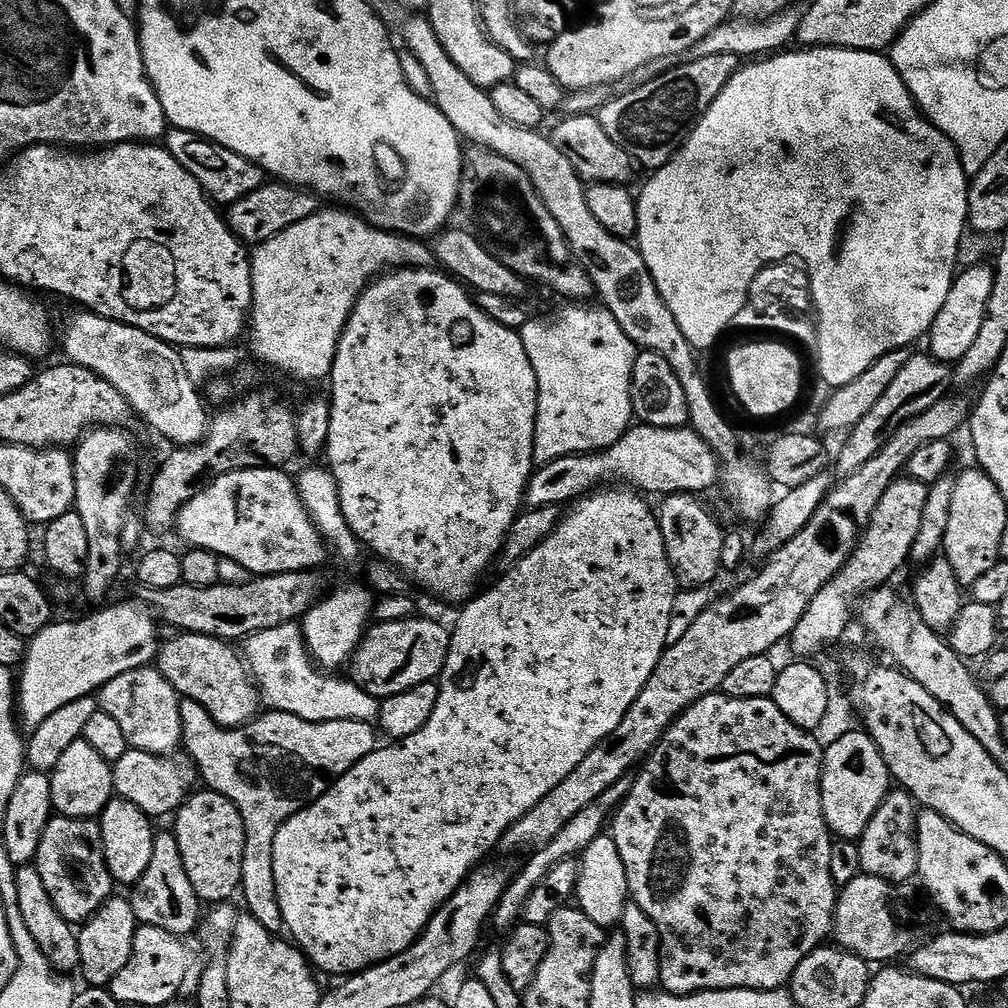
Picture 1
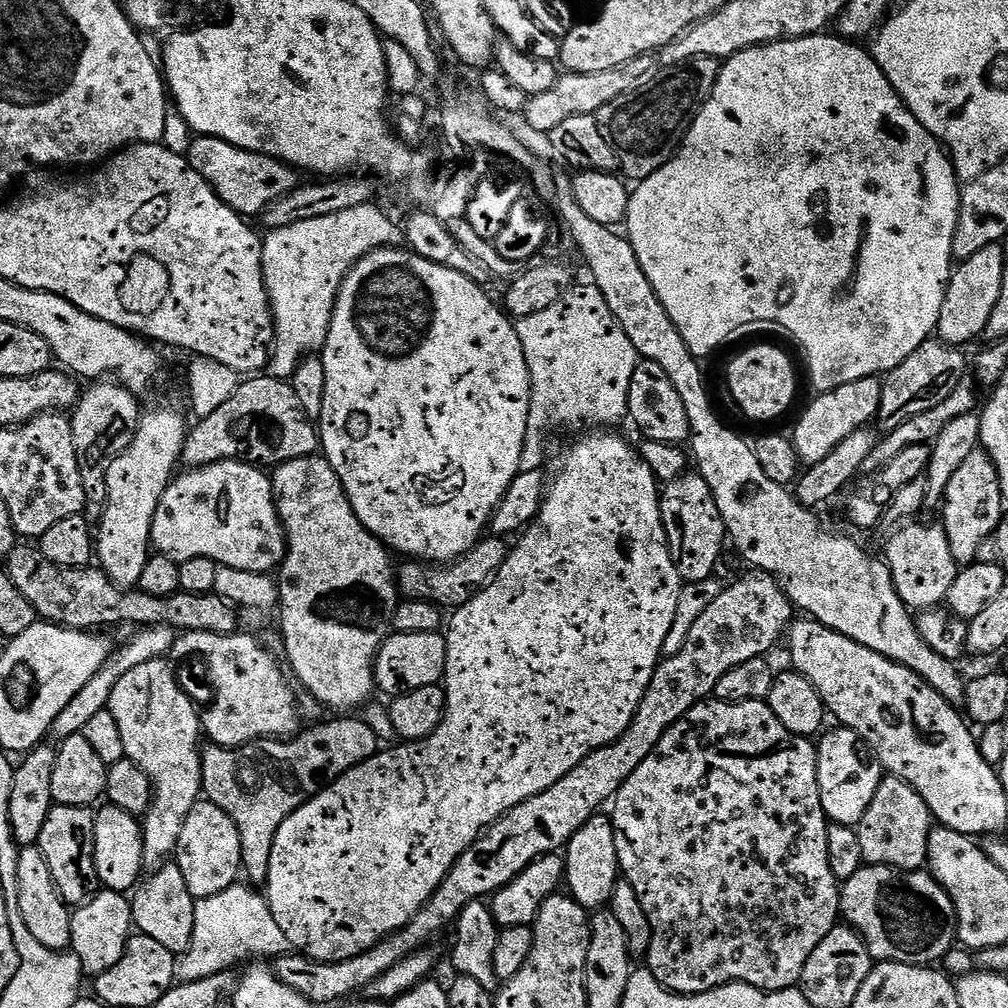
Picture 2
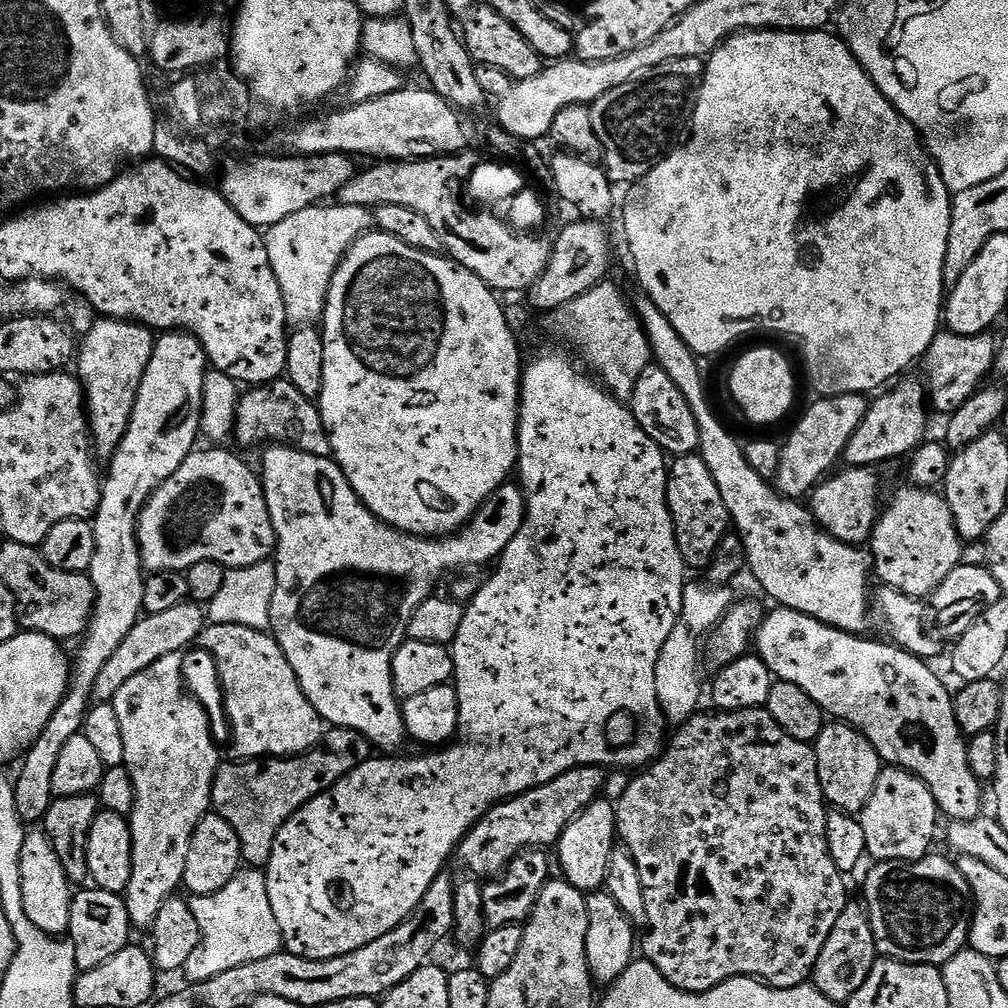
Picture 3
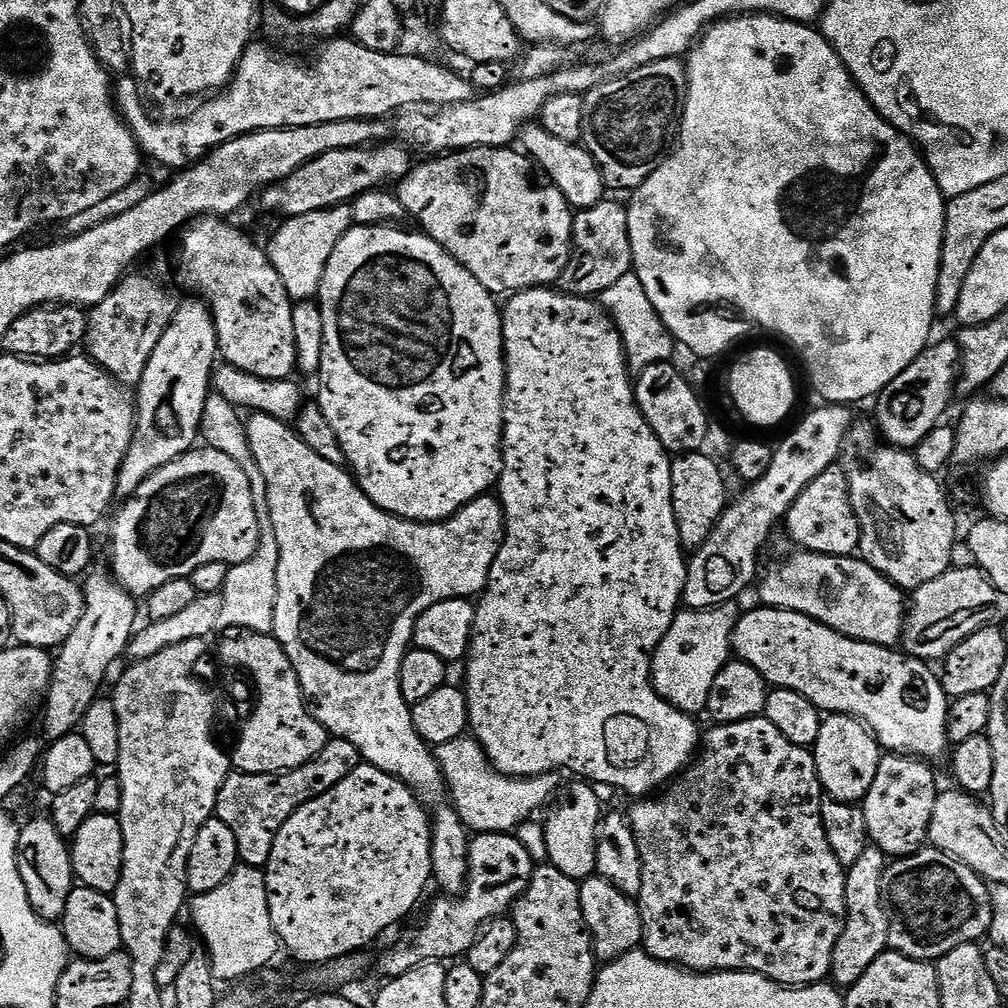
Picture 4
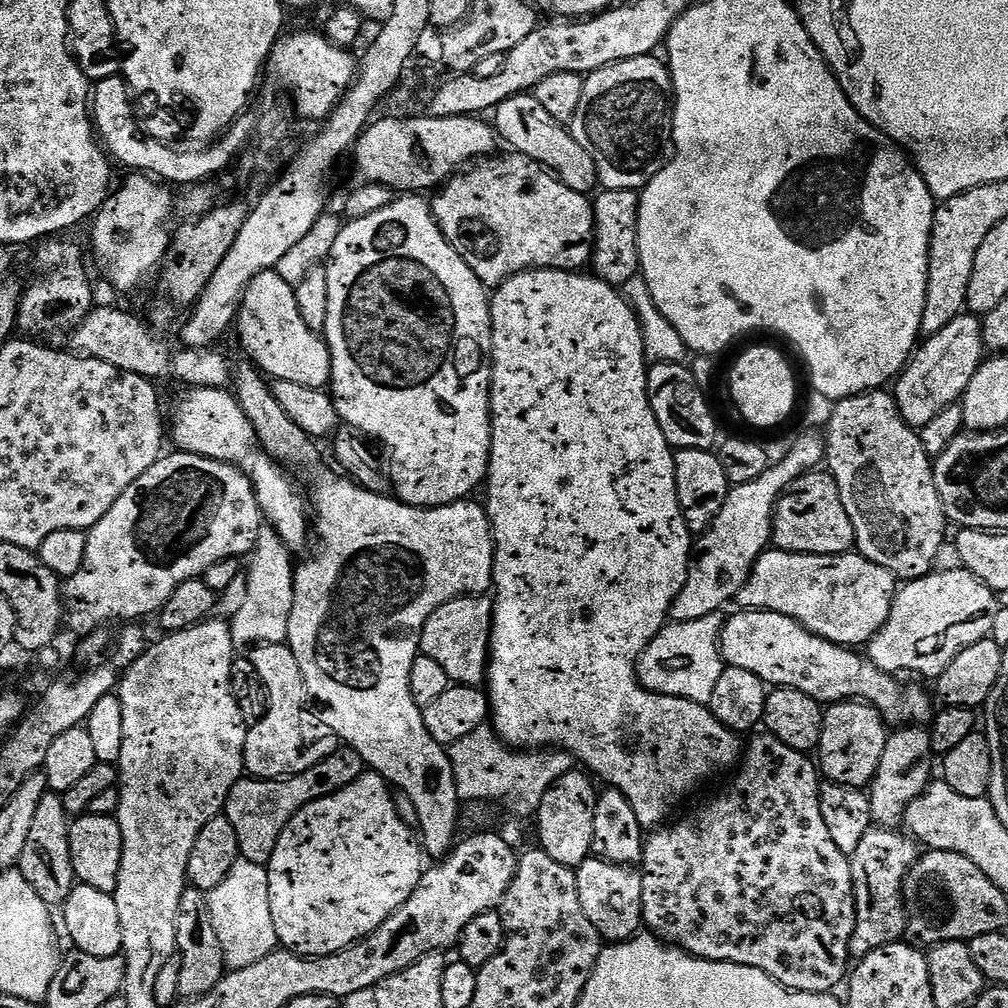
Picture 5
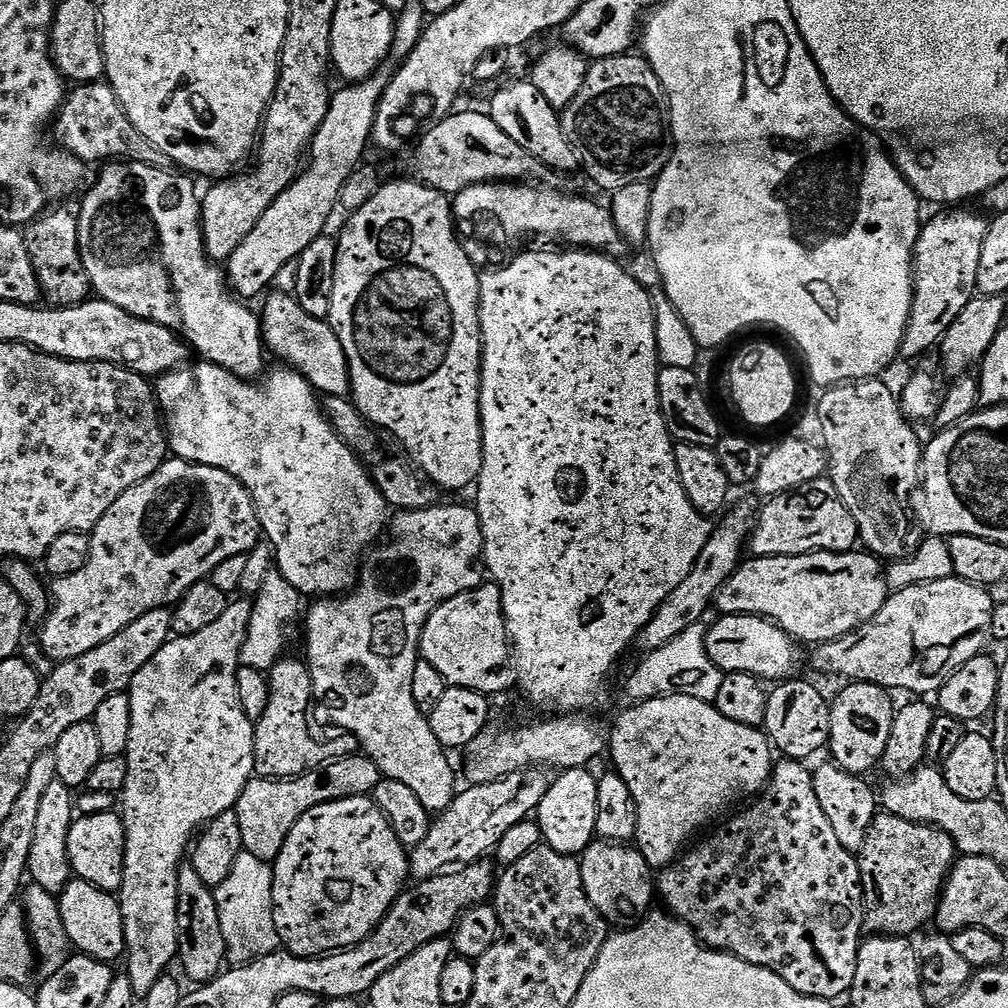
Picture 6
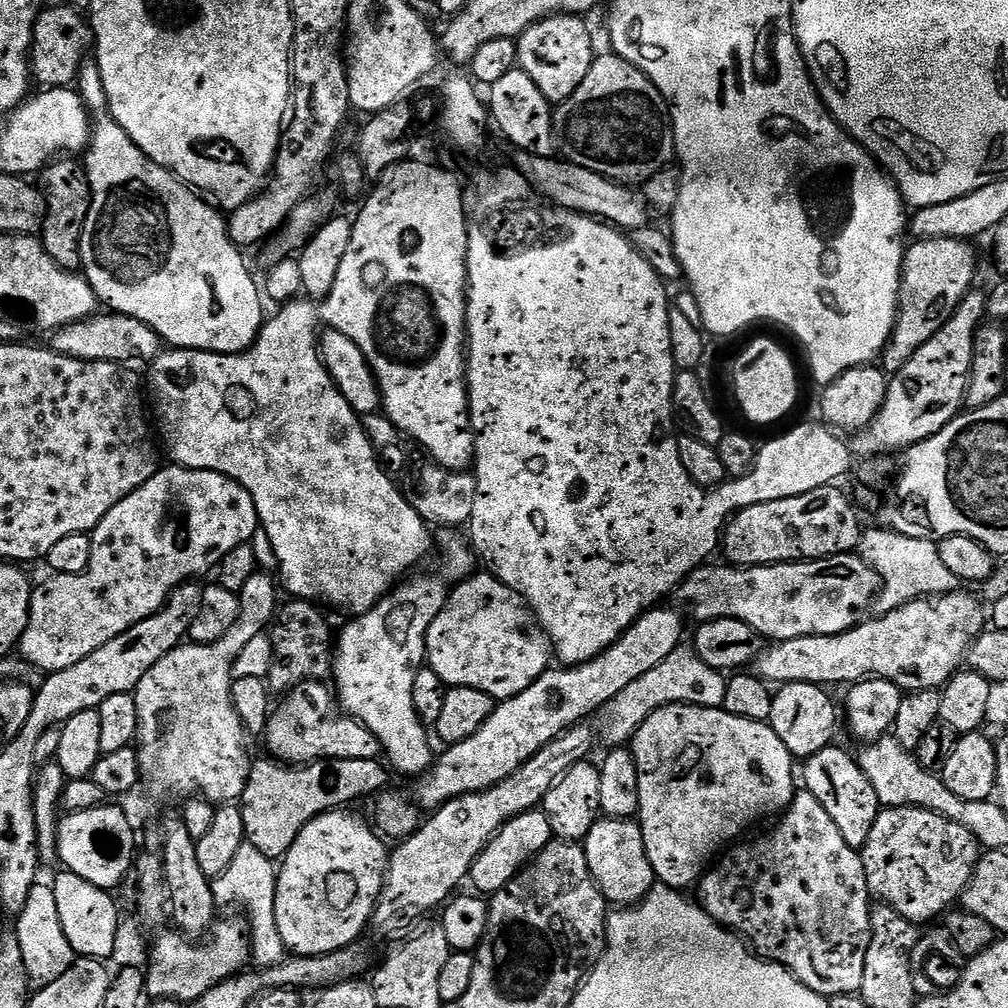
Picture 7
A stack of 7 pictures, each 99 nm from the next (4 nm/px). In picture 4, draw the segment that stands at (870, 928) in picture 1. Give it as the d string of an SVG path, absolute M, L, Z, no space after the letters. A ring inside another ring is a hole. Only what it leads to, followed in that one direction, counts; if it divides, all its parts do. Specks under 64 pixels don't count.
M931 846L893 859L882 874L880 897L888 919L889 949L915 960L935 962L958 946L983 941L992 925L989 885L970 866Z

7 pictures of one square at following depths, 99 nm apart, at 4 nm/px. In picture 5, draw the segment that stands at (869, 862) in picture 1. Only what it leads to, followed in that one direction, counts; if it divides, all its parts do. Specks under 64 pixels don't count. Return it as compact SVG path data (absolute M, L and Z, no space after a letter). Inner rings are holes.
M900 726L889 735L886 750L882 750L882 762L878 762L878 770L868 792L872 818L879 827L896 830L903 825L910 802L921 796L933 779L932 760L934 753L927 727Z

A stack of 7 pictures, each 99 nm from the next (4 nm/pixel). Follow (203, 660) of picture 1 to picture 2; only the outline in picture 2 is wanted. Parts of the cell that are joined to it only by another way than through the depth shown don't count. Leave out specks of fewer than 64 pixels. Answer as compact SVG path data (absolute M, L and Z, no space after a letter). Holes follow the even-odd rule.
M243 630L234 632L180 632L173 642L171 659L188 660L191 656L201 656L208 663L208 676L212 679L212 705L202 716L202 732L218 748L243 748L257 740L282 740L291 738L301 731L302 708L298 696L292 693L278 661L268 648L263 648L252 636Z

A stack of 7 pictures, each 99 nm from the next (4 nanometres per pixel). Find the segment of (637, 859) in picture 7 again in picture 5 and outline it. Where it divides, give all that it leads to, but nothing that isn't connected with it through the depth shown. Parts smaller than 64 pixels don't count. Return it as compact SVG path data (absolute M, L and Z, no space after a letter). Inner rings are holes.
M589 858L580 863L575 873L582 914L594 922L594 930L598 930L601 938L608 942L619 942L630 940L641 931L644 923L642 875L635 867Z

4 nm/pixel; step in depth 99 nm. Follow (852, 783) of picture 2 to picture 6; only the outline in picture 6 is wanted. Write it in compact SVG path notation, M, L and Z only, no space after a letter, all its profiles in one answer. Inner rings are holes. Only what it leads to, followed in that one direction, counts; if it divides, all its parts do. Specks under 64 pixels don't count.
M848 682L845 688L837 694L836 700L831 701L830 707L830 738L828 739L827 751L832 752L831 759L841 768L855 776L864 776L872 767L879 765L884 758L886 741L890 739L890 726L894 722L894 703L890 697L889 689L879 688L877 684L862 684Z

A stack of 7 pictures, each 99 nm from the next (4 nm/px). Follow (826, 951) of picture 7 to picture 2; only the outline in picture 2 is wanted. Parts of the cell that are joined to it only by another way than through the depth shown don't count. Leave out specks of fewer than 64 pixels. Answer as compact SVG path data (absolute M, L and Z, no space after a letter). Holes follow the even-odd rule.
M709 698L696 704L682 719L674 722L666 734L662 734L658 746L654 746L646 762L642 762L642 766L638 766L638 770L634 770L634 774L630 774L630 778L626 778L624 785L616 792L610 811L614 846L618 850L623 879L634 886L638 902L642 902L642 910L646 910L646 918L650 918L652 941L646 957L646 968L663 988L677 992L679 996L697 996L715 988L723 988L725 984L749 984L764 992L796 988L802 978L802 970L806 970L806 958L810 958L810 954L818 950L818 942L822 942L822 938L826 938L826 934L837 927L841 919L841 885L834 878L834 870L830 870L830 857L826 854L830 821L822 810L816 749L817 745L809 737L786 730L786 726L774 718L774 710L770 710L763 700L731 704Z

